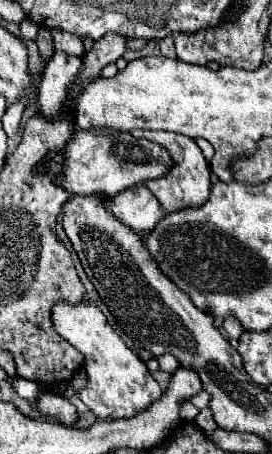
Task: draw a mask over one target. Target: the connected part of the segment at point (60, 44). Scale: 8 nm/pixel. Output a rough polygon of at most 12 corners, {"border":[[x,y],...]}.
{"border":[[54,28],[56,52],[84,54],[80,36]]}

